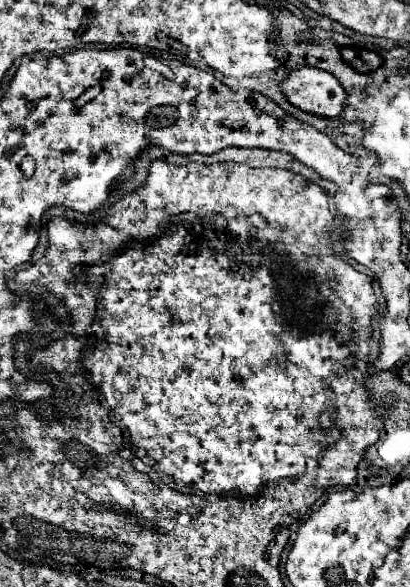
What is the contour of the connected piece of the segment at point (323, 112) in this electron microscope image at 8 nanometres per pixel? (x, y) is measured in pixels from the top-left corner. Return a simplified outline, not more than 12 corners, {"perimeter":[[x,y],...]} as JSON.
{"perimeter":[[313,66],[281,88],[293,106],[333,118],[345,108],[339,80]]}

